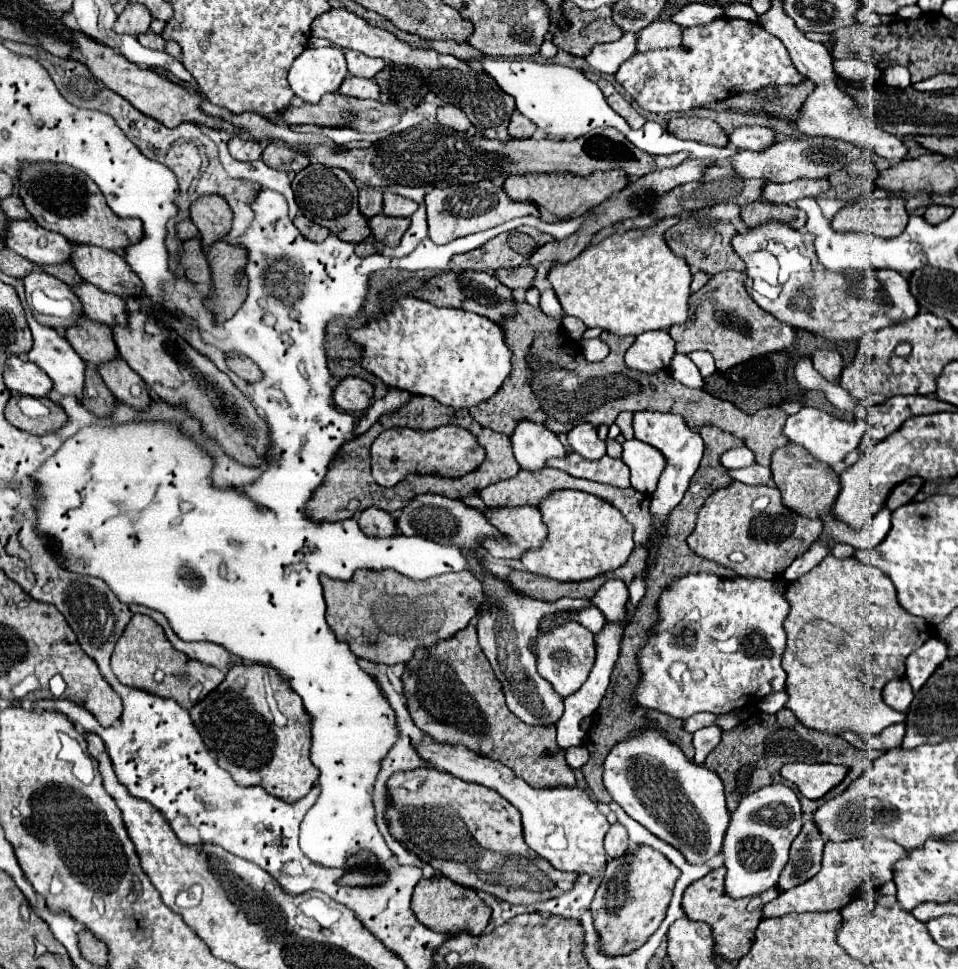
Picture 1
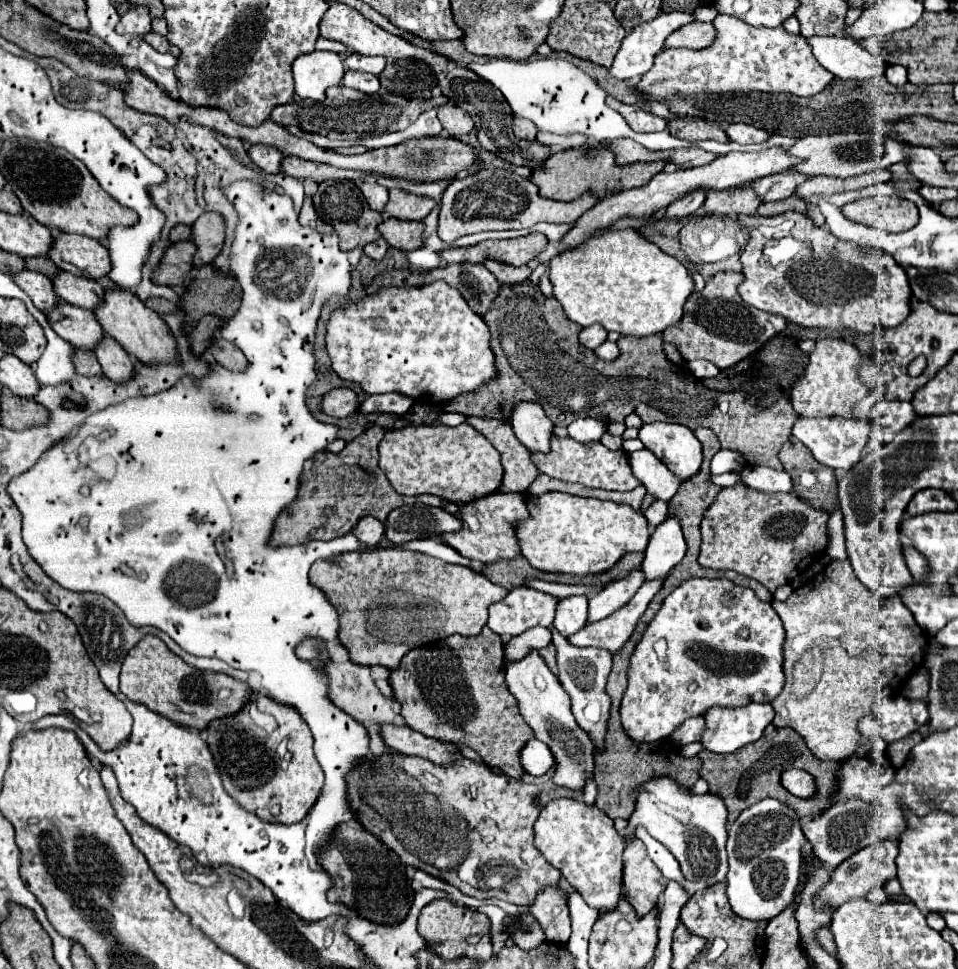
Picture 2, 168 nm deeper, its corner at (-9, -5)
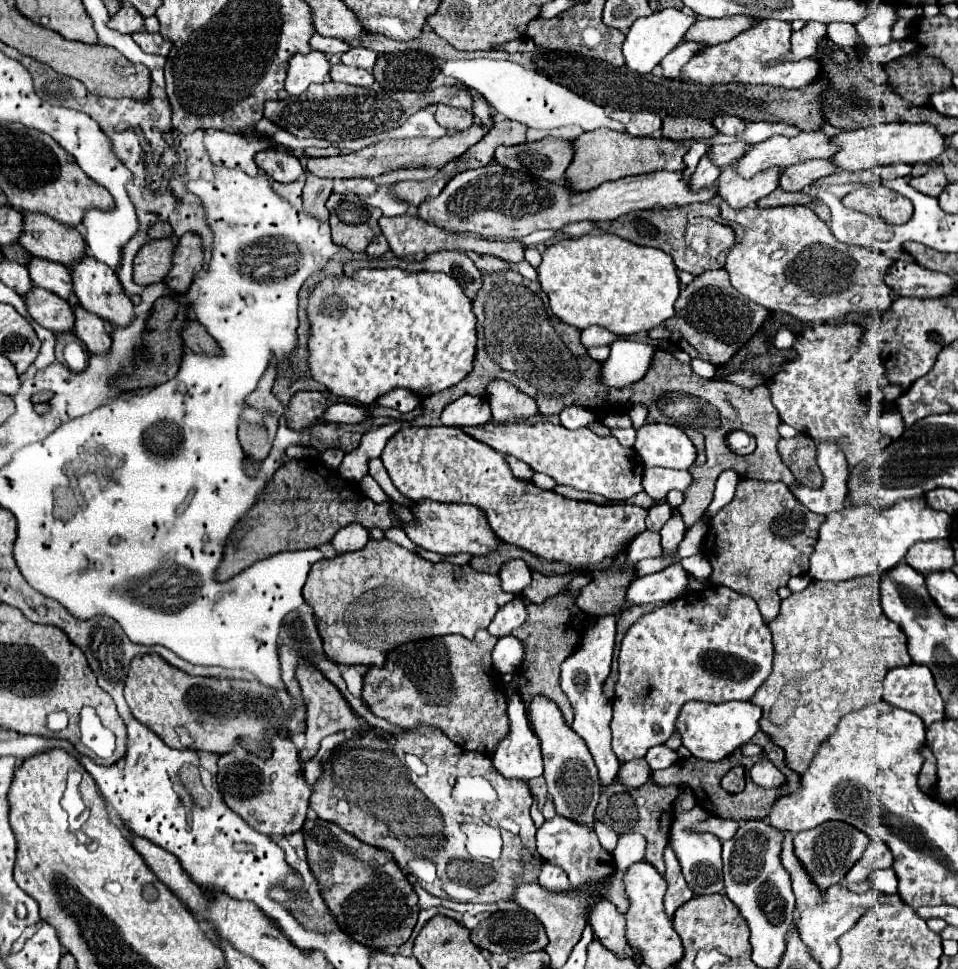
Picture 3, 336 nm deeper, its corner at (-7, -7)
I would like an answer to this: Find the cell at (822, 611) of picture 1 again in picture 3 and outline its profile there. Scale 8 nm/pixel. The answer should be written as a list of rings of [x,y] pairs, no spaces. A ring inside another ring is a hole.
[[[878,575],[848,579],[844,583],[812,579],[802,593],[792,593],[782,601],[780,615],[770,623],[770,631],[774,641],[774,669],[750,703],[762,707],[764,715],[760,719],[760,727],[786,751],[788,767],[796,773],[804,773],[808,763],[816,757],[820,743],[836,731],[836,723],[840,723],[846,713],[884,701],[882,683],[886,673],[890,669],[910,665],[912,657],[908,653],[902,627],[890,621],[880,607]]]

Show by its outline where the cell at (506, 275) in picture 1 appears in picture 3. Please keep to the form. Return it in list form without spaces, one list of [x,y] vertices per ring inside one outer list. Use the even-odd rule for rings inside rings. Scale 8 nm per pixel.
[[[466,253],[472,261],[474,261],[474,265],[480,269],[480,271],[484,271],[484,273],[496,273],[496,271],[508,271],[510,269],[510,263],[506,263],[506,261],[502,261],[502,259],[498,259],[498,257],[488,257],[488,255],[478,255],[478,253]]]

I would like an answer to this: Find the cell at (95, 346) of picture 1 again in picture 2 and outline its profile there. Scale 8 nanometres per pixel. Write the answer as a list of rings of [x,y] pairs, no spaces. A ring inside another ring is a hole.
[[[58,303],[46,311],[48,325],[76,349],[92,351],[102,339],[104,331],[96,317],[88,309],[80,309],[68,303]]]

